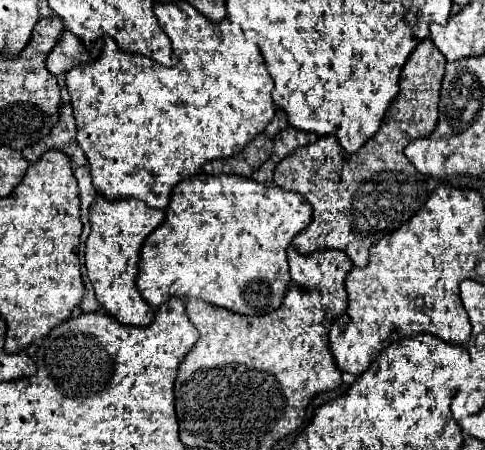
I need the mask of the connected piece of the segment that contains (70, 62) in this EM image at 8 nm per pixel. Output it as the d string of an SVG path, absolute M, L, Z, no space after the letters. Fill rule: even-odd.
M62 32L58 44L52 48L52 52L48 54L46 58L46 68L58 76L58 74L64 74L68 70L72 70L74 66L78 64L84 64L84 62L92 62L96 60L96 54L94 52L88 52L84 50L84 44L72 34L72 32Z

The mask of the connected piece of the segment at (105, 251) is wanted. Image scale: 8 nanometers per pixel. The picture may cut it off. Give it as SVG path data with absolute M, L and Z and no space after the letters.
M98 200L90 208L92 232L86 240L86 272L104 312L116 318L120 324L148 326L154 318L154 310L146 304L146 300L140 296L136 288L136 274L144 238L148 238L148 234L156 230L156 226L160 226L162 220L164 212L148 208L140 200Z

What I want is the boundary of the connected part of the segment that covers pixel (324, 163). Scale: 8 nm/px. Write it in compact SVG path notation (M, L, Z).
M422 40L400 74L400 94L388 108L380 130L356 154L348 156L336 136L322 136L310 146L296 148L276 166L274 184L302 194L314 212L312 222L294 238L300 254L334 248L346 252L354 266L364 268L370 246L398 230L424 206L428 200L426 180L420 180L424 176L408 162L404 148L436 128L444 64L444 56L432 40Z

